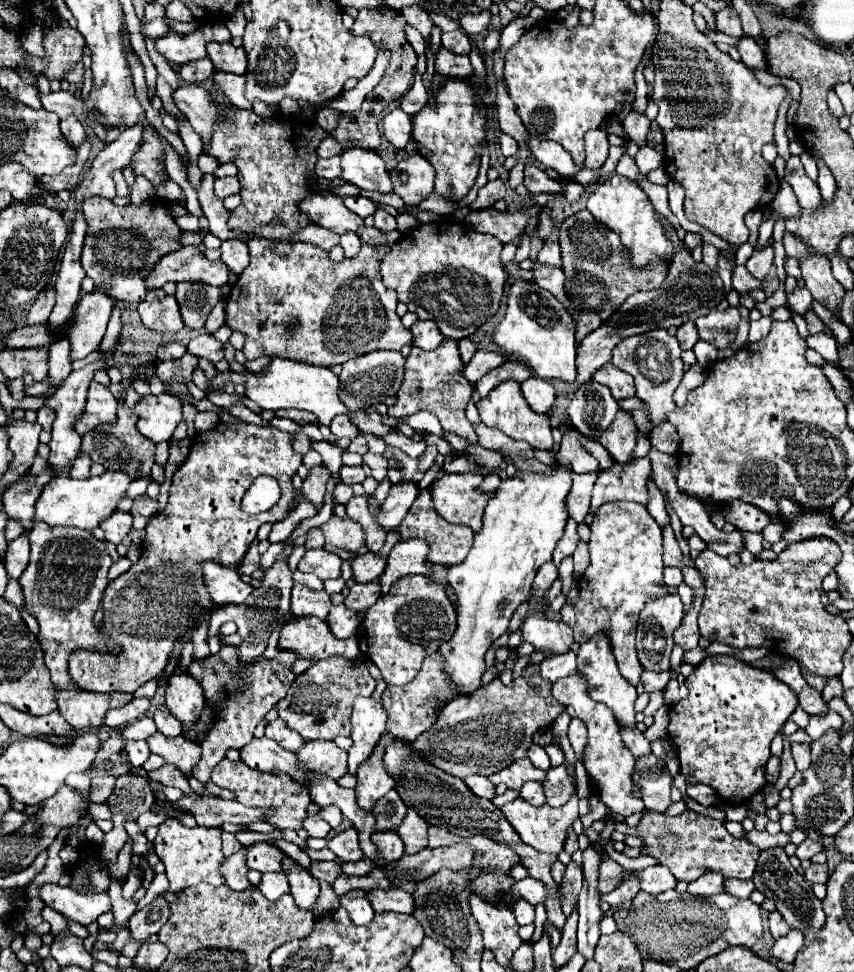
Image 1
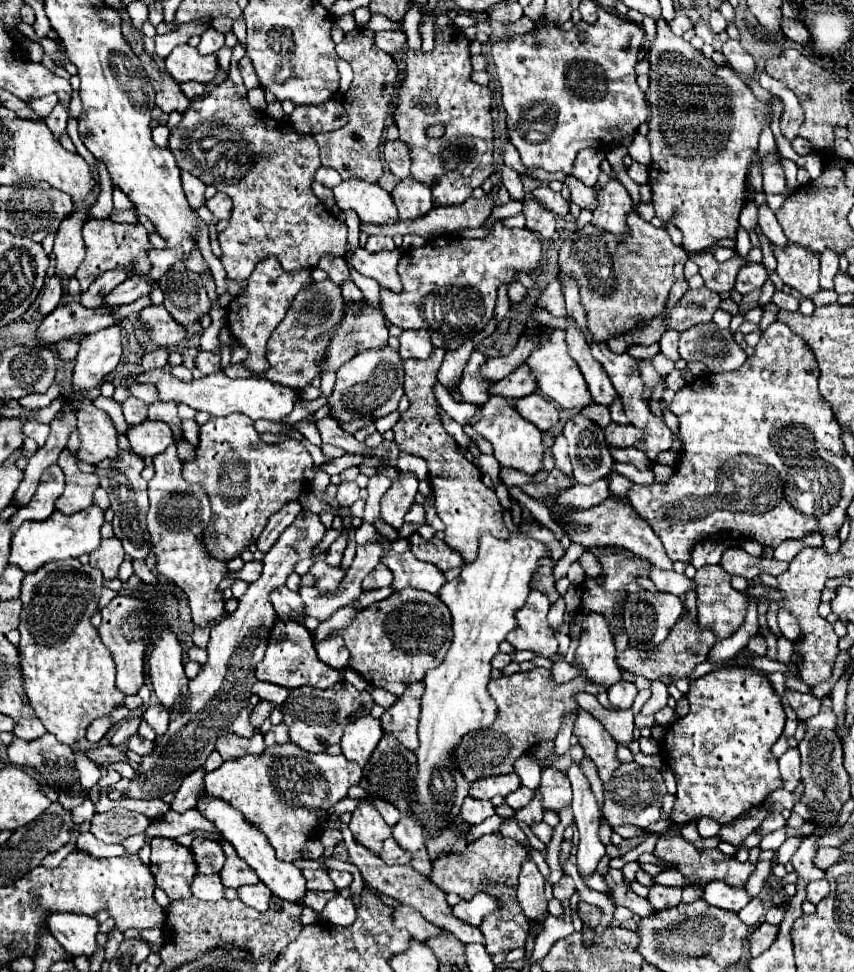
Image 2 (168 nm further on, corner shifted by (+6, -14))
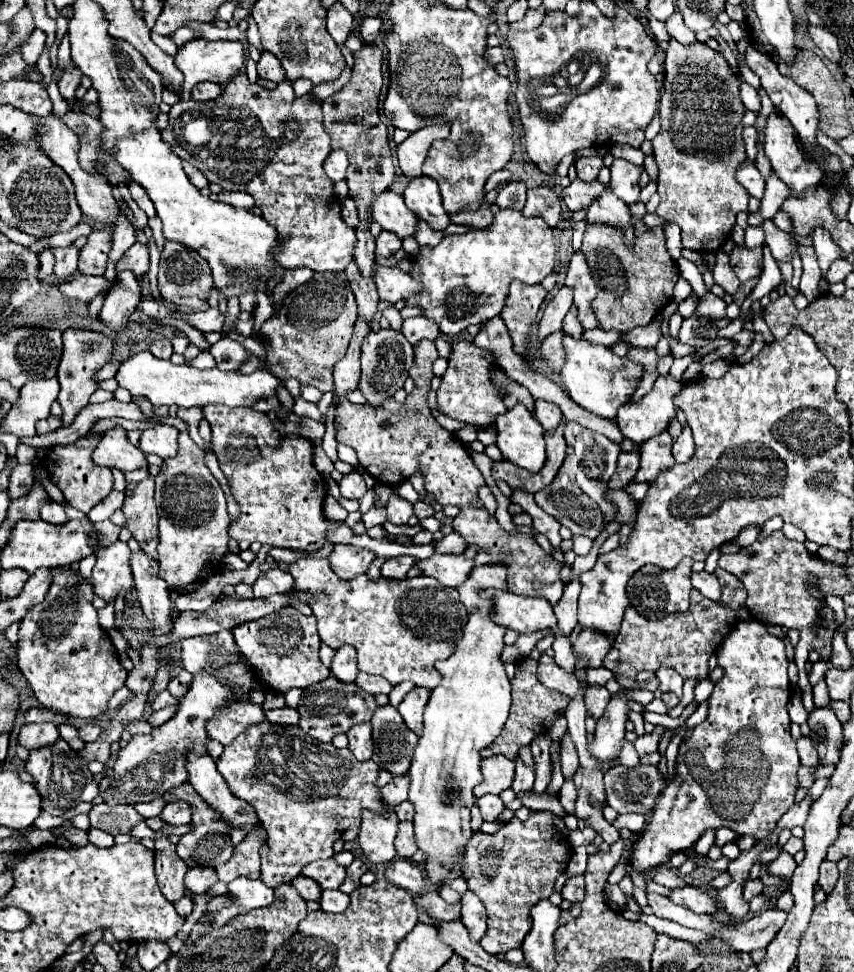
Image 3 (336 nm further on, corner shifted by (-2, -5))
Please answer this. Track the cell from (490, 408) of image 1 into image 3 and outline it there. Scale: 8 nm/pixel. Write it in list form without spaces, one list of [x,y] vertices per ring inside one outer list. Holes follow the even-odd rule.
[[[516,405],[494,421],[498,429],[498,449],[504,459],[526,469],[538,473],[546,461],[546,443],[544,429],[534,419],[534,415],[524,409],[524,405]]]

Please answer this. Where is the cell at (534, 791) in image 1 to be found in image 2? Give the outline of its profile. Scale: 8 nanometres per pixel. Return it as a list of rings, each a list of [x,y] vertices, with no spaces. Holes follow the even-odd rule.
[[[520,786],[518,790],[514,790],[512,794],[506,796],[506,804],[508,804],[512,810],[520,810],[520,808],[524,808],[532,798],[534,798],[534,790],[530,790],[530,788],[526,788],[526,786]]]

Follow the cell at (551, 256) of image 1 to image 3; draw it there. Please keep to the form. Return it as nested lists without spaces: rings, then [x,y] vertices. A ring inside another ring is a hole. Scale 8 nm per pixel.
[[[574,307],[568,311],[568,315],[566,315],[566,319],[564,319],[564,331],[566,331],[568,335],[576,337],[576,339],[582,337],[582,325],[580,325],[580,321],[576,319],[576,309],[574,309]]]

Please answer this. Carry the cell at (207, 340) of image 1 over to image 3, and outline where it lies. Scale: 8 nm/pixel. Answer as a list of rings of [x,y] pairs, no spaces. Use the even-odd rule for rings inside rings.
[[[222,337],[218,343],[214,343],[210,347],[210,353],[216,359],[216,367],[222,369],[222,371],[238,369],[246,361],[246,357],[250,355],[240,343],[236,343],[236,341],[228,339],[228,337]]]

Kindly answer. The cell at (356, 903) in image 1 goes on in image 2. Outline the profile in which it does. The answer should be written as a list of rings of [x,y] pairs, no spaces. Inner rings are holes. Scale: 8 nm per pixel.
[[[336,894],[336,898],[332,898],[324,906],[320,916],[322,916],[324,922],[348,926],[348,924],[352,924],[356,920],[356,908],[354,908],[354,902],[350,898],[344,898],[344,896]]]

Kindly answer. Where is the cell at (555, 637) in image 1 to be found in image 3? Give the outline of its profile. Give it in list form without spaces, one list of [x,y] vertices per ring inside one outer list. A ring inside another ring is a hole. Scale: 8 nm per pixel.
[[[486,589],[480,595],[494,597],[494,621],[518,633],[550,631],[558,623],[552,603],[544,597],[524,597],[496,589]]]

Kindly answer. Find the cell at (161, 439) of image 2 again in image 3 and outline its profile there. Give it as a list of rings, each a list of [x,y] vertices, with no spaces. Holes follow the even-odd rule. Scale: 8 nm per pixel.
[[[154,425],[146,431],[142,431],[140,449],[144,453],[156,453],[162,459],[168,459],[168,457],[174,457],[176,451],[178,451],[176,439],[178,439],[178,429],[176,427]]]

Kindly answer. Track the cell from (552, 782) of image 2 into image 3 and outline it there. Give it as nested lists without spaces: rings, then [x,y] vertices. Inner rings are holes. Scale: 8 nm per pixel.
[[[568,735],[560,741],[560,767],[564,779],[574,779],[578,771],[578,757],[576,757],[576,747],[572,745]]]

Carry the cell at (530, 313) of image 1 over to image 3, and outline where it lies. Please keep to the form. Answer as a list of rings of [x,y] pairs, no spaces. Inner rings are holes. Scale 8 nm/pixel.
[[[564,333],[562,345],[566,351],[566,361],[560,369],[560,377],[570,399],[600,417],[614,419],[618,407],[630,401],[636,389],[636,381],[640,379],[642,367],[626,357],[616,357],[602,345],[594,345],[584,339],[574,339],[568,333]]]

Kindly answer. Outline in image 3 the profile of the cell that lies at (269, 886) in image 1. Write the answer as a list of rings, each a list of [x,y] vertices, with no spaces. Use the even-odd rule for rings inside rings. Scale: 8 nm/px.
[[[236,877],[236,881],[228,883],[228,893],[236,899],[236,903],[216,913],[214,917],[216,927],[230,923],[232,917],[236,917],[238,913],[248,913],[250,909],[258,909],[274,901],[274,889],[268,889],[268,885],[264,885],[262,879]]]

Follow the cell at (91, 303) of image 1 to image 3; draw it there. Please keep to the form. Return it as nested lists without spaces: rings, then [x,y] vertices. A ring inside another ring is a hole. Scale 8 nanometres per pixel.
[[[134,243],[118,261],[116,271],[132,269],[132,273],[148,273],[148,249],[142,243]]]

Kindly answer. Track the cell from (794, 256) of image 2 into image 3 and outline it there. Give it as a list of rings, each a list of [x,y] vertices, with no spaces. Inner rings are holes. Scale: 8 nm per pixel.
[[[770,219],[762,223],[764,231],[766,231],[766,245],[770,247],[772,255],[776,261],[786,261],[790,263],[792,261],[792,255],[798,253],[798,247],[800,243],[796,241],[796,237],[792,233],[784,233],[780,231]]]

